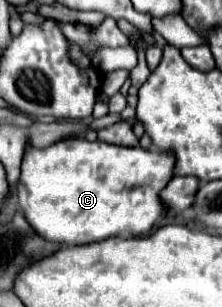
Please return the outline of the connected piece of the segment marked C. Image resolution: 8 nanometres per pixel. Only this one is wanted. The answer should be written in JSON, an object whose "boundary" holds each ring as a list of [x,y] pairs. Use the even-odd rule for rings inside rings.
{"boundary":[[[83,138],[59,140],[45,150],[29,148],[21,166],[21,180],[17,186],[19,208],[39,236],[57,244],[85,244],[99,242],[111,236],[141,236],[147,234],[165,214],[161,190],[173,178],[175,154],[163,150],[145,150],[141,146],[113,146],[101,140],[89,142]]]}

